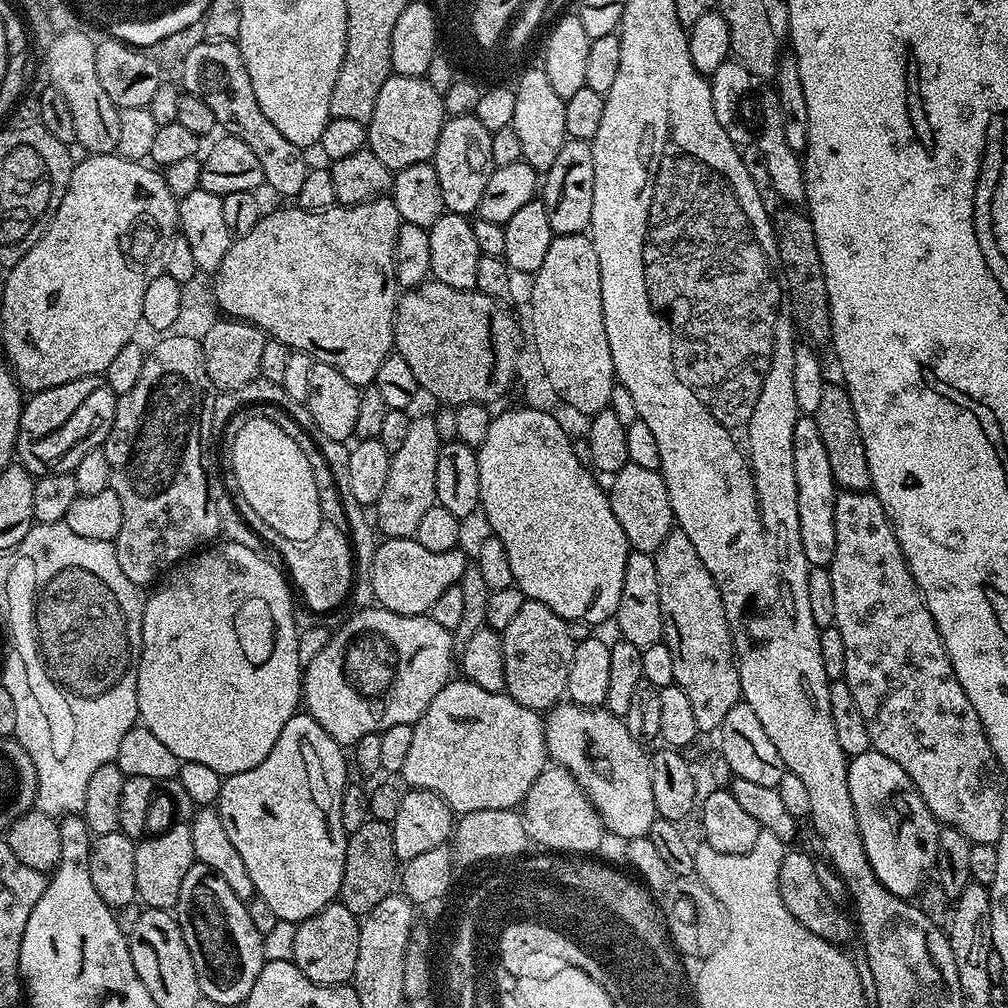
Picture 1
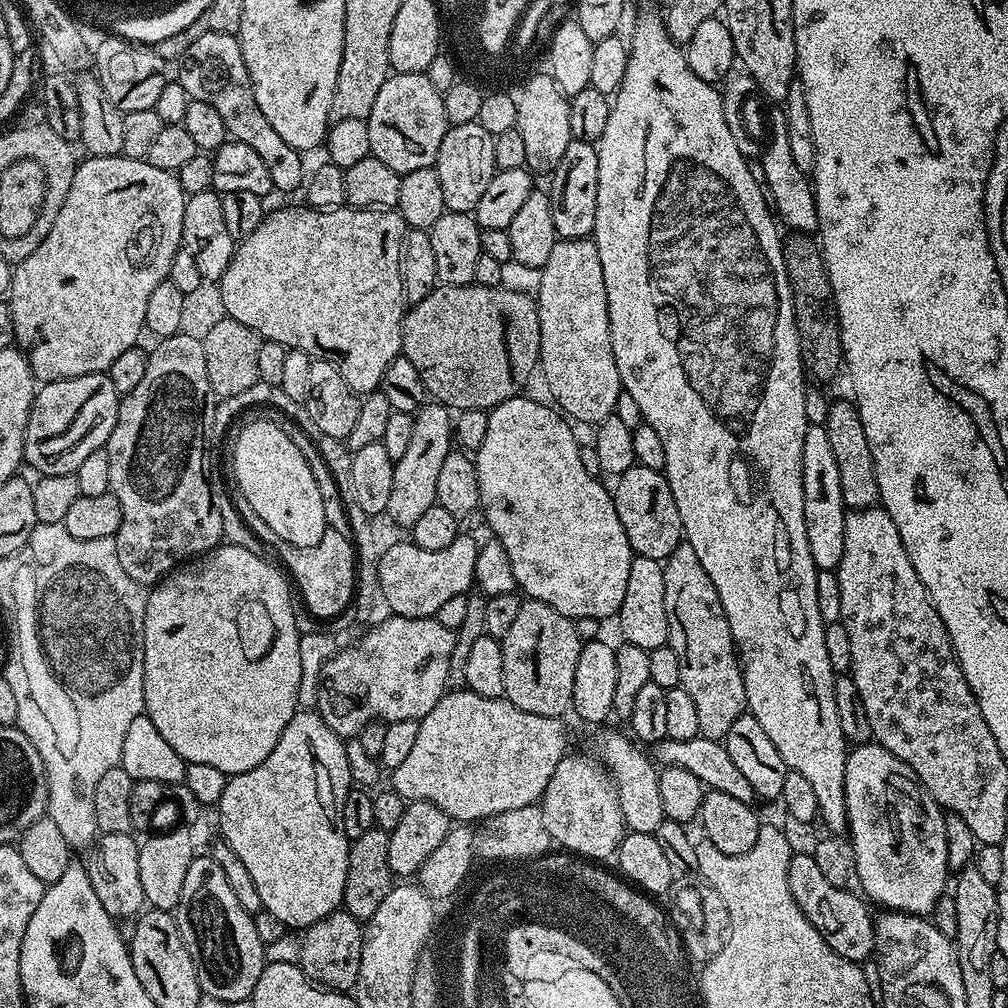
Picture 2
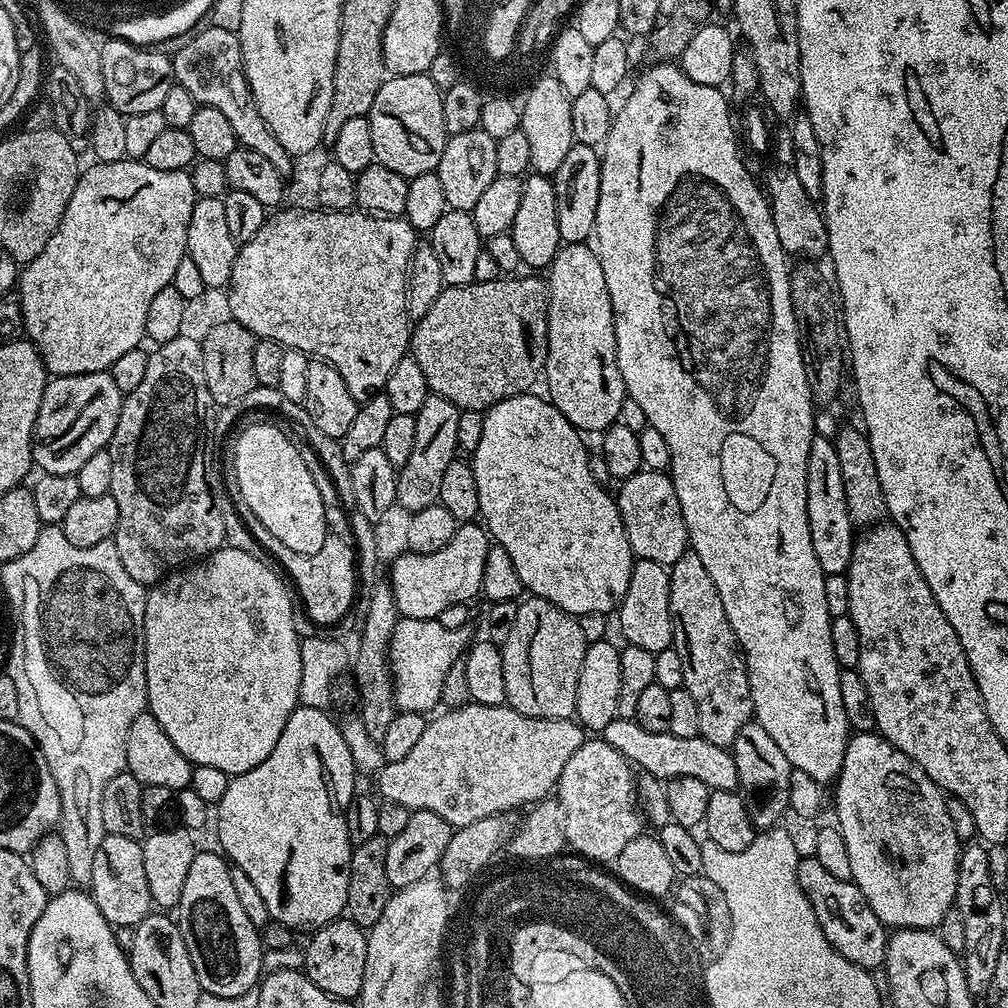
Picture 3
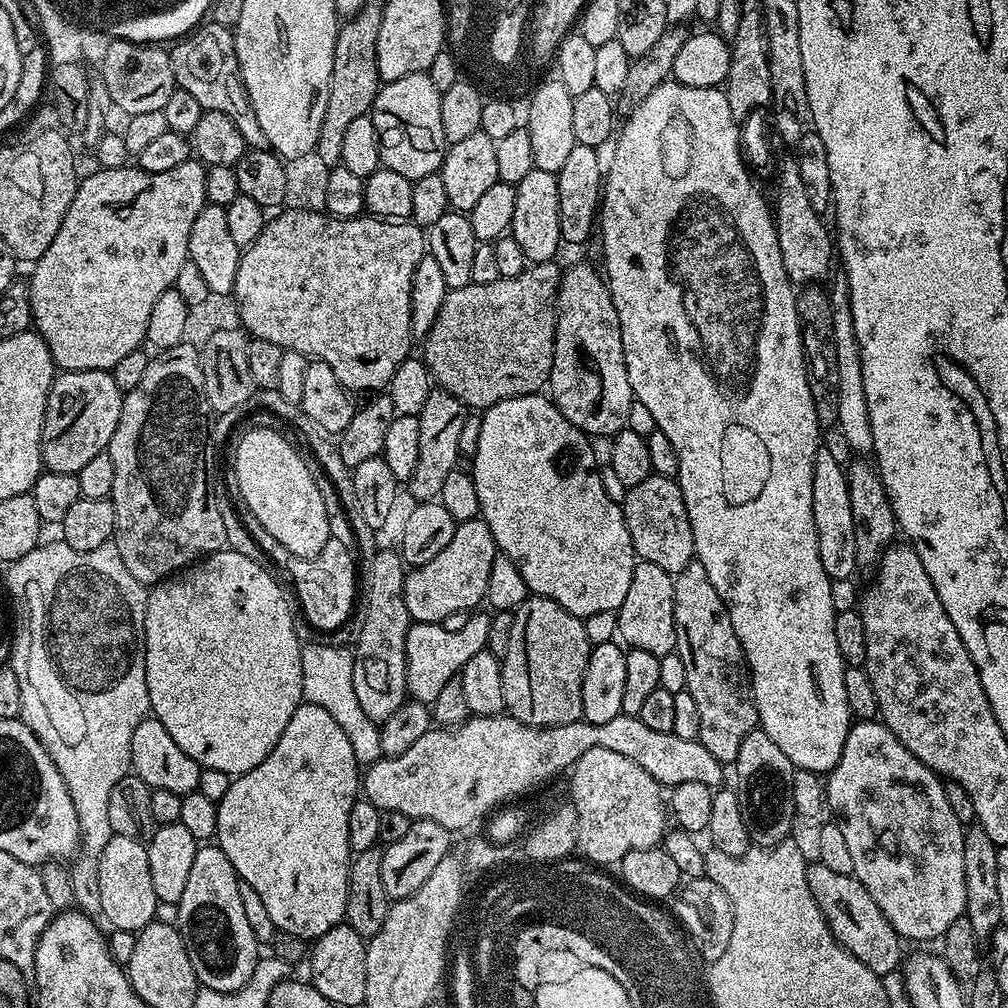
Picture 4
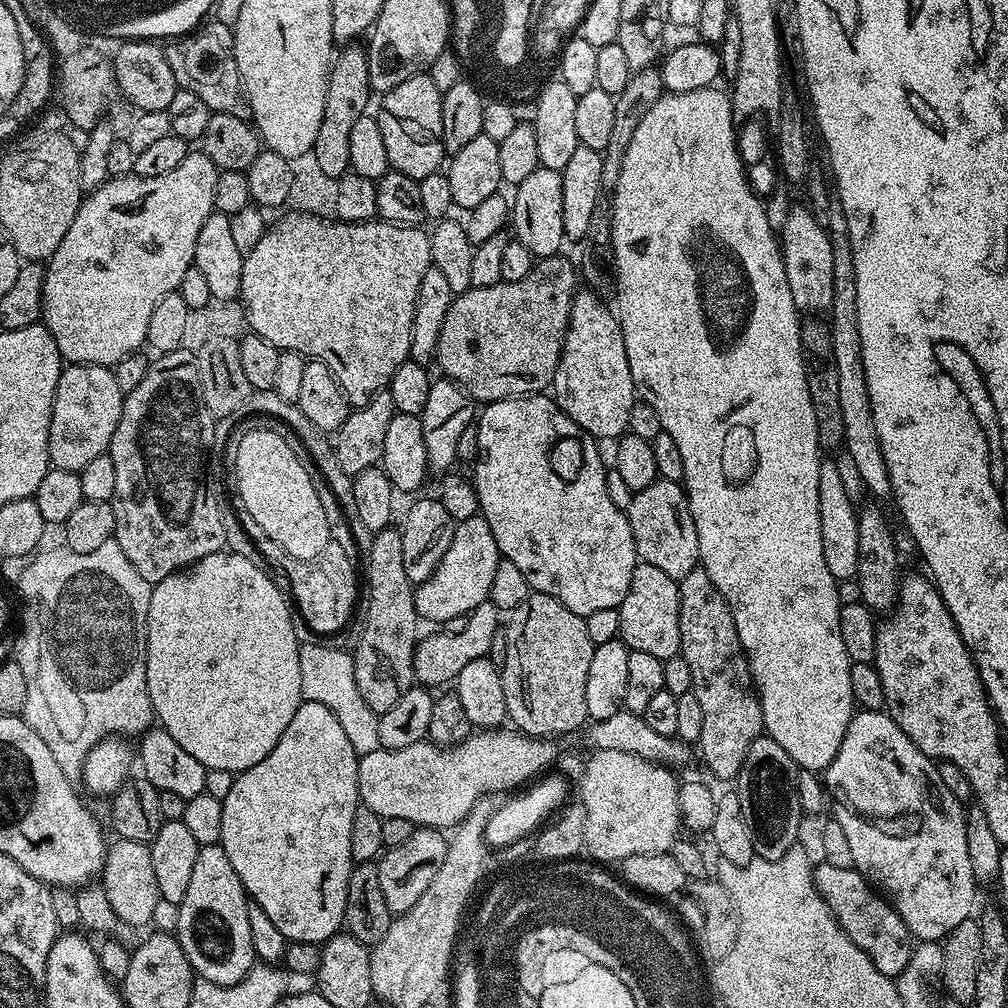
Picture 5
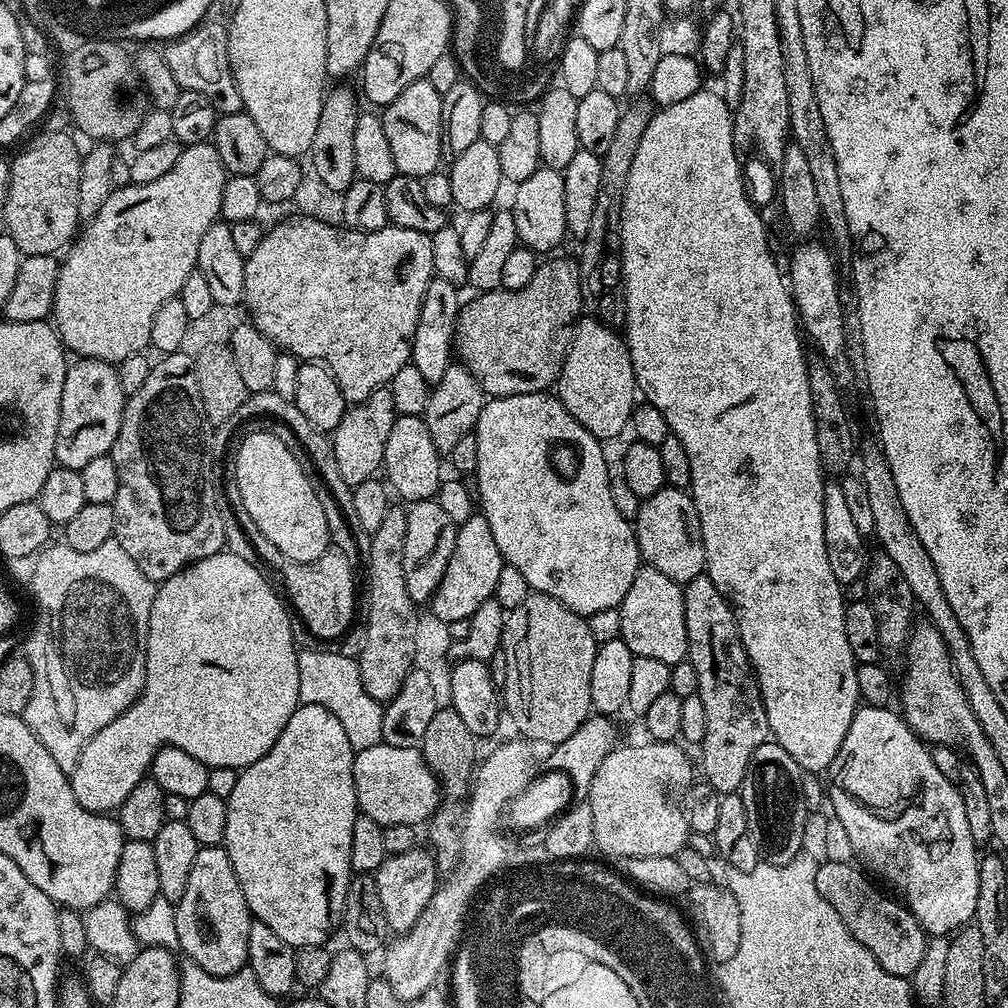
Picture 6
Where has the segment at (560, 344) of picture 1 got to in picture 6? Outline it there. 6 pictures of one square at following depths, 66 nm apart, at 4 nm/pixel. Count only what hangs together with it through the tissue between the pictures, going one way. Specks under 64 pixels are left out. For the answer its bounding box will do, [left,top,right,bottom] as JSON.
[558,318,638,441]

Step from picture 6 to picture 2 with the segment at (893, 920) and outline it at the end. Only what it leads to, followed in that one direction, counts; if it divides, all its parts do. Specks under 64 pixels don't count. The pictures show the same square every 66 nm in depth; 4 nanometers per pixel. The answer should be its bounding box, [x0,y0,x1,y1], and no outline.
[786,851,875,962]

